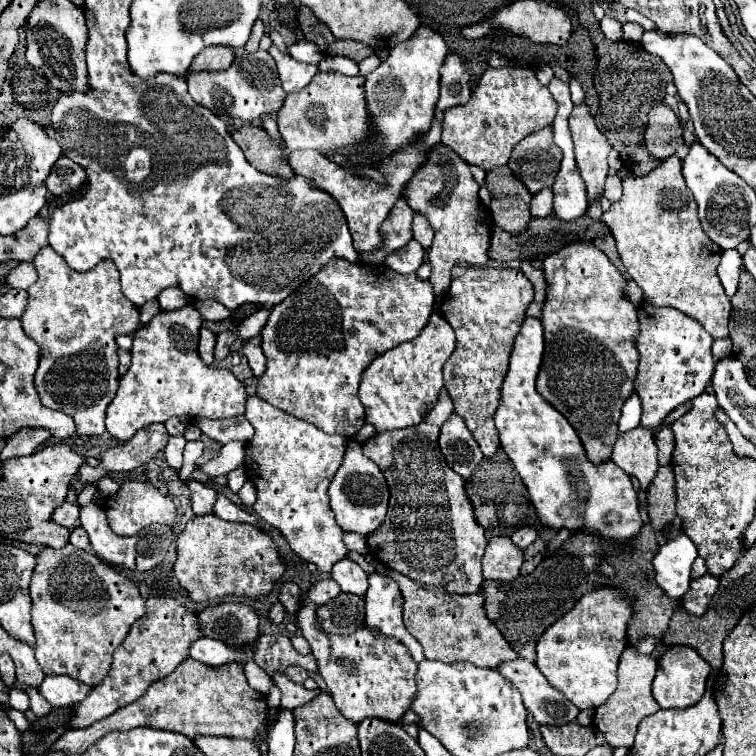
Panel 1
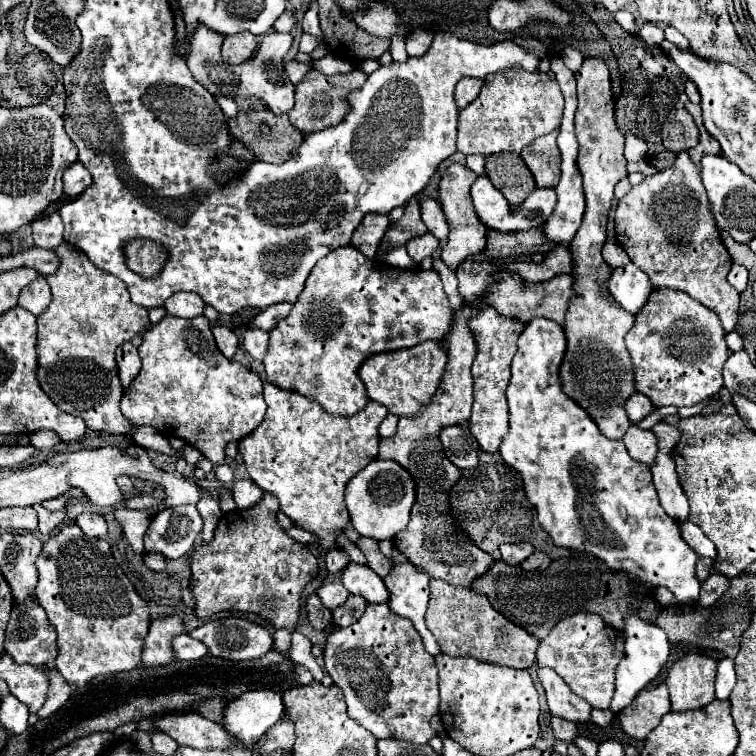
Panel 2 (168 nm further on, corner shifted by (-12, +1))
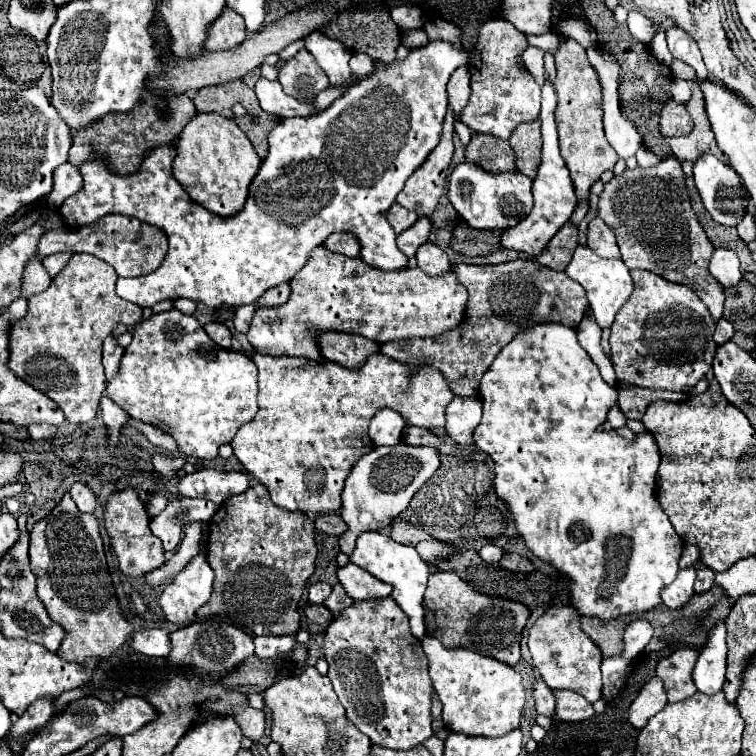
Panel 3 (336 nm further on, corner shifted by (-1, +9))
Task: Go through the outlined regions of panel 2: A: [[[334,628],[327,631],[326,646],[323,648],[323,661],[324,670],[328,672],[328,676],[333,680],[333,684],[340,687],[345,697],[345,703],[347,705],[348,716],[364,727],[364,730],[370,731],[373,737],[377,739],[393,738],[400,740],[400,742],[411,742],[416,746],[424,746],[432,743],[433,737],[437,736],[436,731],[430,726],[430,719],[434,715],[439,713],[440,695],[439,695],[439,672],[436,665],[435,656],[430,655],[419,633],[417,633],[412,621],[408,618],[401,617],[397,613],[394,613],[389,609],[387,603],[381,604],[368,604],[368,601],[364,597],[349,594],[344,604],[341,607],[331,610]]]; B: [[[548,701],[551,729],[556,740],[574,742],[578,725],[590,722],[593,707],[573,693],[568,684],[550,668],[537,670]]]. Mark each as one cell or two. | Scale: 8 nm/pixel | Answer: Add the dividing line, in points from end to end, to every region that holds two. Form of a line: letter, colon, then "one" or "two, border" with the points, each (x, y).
A: two, border (368, 604), (363, 613), (352, 624), (346, 627), (334, 627)
B: two, border (552, 716), (561, 716), (577, 725)

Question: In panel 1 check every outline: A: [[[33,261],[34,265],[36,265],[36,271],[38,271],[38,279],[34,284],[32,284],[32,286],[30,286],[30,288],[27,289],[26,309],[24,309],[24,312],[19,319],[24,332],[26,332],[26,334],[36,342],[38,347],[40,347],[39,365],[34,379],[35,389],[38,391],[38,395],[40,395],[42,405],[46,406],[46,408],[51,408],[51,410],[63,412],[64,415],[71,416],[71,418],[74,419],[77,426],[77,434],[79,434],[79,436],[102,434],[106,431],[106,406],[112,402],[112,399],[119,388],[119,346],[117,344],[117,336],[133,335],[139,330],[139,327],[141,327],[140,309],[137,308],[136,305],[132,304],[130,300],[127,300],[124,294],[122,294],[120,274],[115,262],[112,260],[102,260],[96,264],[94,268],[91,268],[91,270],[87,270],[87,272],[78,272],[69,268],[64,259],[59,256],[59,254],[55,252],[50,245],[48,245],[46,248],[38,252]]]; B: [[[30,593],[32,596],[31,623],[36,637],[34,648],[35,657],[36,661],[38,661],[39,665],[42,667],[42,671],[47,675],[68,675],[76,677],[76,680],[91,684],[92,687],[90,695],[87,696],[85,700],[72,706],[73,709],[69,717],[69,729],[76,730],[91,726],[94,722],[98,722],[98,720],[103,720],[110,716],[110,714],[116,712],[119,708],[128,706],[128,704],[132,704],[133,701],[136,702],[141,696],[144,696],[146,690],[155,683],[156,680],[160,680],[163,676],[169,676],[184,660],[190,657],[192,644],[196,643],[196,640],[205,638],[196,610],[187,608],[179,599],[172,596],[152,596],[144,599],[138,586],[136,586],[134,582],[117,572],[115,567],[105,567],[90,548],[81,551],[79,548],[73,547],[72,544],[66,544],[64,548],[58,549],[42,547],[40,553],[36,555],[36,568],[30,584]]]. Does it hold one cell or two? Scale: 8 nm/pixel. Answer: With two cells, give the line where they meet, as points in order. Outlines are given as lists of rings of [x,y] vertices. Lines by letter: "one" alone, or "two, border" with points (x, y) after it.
A: one
B: two, border (145, 599), (145, 611), (113, 651), (107, 676), (92, 687)

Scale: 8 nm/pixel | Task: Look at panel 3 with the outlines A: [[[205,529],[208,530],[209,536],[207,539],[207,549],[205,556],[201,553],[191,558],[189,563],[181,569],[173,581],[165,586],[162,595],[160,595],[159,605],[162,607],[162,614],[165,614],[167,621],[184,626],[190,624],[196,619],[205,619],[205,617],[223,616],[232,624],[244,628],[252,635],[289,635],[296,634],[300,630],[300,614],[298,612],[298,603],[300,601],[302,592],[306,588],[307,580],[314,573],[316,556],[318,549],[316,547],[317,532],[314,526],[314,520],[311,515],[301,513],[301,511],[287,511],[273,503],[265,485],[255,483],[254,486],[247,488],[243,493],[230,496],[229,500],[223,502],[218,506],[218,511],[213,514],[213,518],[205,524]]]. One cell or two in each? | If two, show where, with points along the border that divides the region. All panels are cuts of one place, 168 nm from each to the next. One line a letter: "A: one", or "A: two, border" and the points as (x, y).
A: two, border (205, 556), (213, 572), (213, 583), (207, 601), (195, 611), (197, 618)

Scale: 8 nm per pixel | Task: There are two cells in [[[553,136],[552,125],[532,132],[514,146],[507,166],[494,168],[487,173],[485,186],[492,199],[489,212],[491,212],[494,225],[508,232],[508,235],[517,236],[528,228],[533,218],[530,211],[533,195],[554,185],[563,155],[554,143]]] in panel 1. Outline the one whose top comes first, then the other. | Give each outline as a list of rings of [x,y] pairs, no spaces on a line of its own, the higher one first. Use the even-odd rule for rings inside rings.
[[[552,125],[545,126],[542,130],[532,132],[529,136],[525,136],[520,140],[514,149],[512,149],[508,168],[525,188],[528,188],[532,195],[540,192],[544,188],[552,188],[562,162],[562,152],[560,148],[554,143],[554,133]]]
[[[508,166],[494,168],[487,173],[485,186],[490,192],[491,212],[494,225],[517,236],[528,228],[532,214],[532,193],[512,174]]]

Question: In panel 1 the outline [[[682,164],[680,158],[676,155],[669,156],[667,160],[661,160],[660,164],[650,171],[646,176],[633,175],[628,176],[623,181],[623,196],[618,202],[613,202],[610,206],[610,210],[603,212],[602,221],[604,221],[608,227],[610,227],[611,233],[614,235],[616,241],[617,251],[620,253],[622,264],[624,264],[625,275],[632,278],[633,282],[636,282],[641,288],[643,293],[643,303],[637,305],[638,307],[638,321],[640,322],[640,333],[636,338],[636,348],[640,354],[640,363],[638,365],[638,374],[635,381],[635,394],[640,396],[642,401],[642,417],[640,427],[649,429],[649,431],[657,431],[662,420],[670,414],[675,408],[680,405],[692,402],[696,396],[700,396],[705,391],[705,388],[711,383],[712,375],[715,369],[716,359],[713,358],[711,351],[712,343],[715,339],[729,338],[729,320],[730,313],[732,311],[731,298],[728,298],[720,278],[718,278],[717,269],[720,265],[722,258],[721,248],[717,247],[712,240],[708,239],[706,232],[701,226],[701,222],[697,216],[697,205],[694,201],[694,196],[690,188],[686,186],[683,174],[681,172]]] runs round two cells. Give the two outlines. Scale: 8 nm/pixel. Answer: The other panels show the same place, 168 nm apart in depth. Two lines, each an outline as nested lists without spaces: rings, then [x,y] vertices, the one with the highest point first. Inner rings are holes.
[[[672,155],[667,160],[661,160],[646,176],[631,174],[623,181],[622,198],[613,202],[610,210],[603,212],[601,219],[614,235],[617,251],[624,264],[624,274],[641,288],[643,303],[650,303],[655,308],[675,308],[696,320],[712,338],[729,338],[731,298],[724,292],[717,274],[723,250],[709,240],[704,232],[697,216],[696,201],[685,184],[681,168],[680,158]]]
[[[650,303],[638,307],[640,333],[636,348],[640,354],[635,394],[642,401],[640,427],[657,431],[662,420],[680,405],[692,402],[711,383],[716,359],[711,351],[714,338],[696,320],[675,308],[655,308]]]

